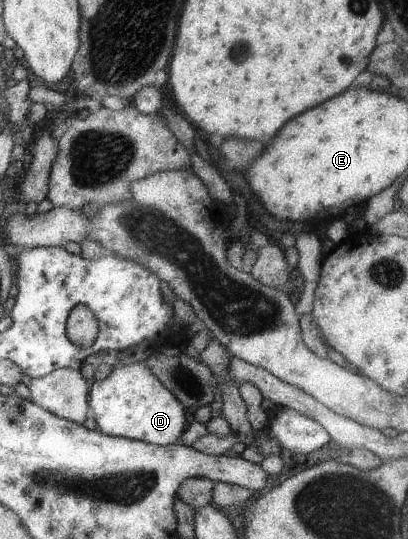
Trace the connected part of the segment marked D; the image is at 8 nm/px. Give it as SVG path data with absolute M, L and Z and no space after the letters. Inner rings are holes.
M142 362L113 367L112 371L101 380L90 381L88 407L94 413L93 418L100 433L120 436L131 440L143 441L159 446L172 445L180 438L186 426L184 407L163 385L144 367Z

